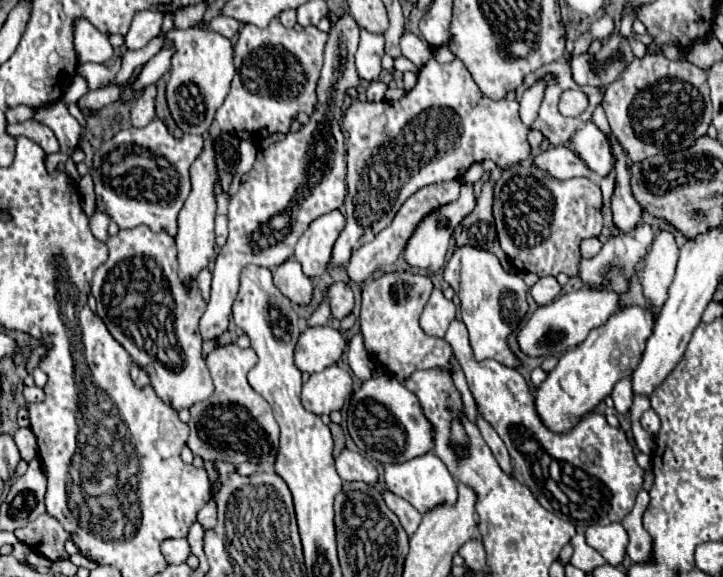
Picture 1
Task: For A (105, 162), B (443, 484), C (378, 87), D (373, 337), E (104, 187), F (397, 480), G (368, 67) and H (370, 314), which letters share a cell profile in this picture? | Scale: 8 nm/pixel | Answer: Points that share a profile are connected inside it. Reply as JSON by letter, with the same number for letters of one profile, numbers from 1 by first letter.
{"A":1,"B":2,"C":3,"D":4,"E":1,"F":2,"G":5,"H":4}

